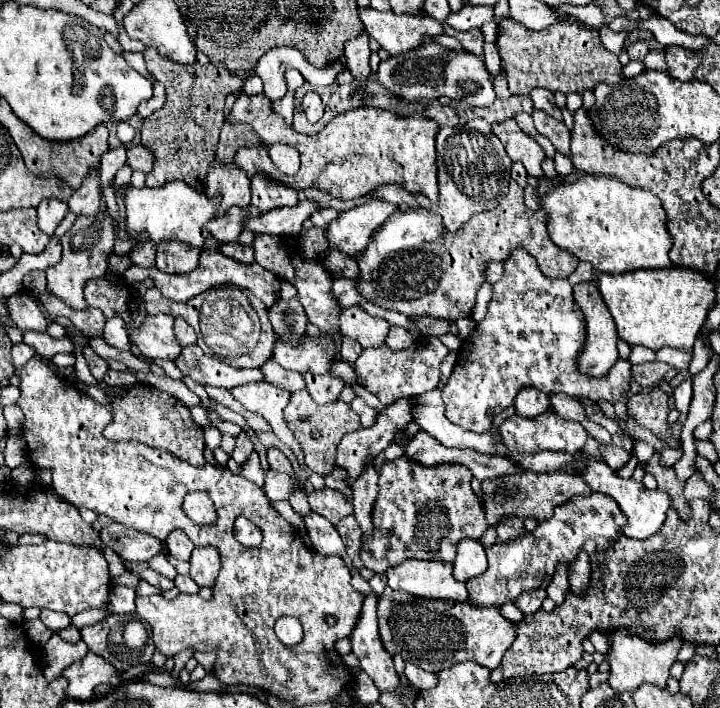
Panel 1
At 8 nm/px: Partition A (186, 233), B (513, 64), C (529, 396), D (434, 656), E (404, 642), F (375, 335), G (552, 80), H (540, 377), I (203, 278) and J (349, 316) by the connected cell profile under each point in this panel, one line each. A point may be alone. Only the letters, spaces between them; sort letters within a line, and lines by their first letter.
A
B G
C
D E
F J
H
I

